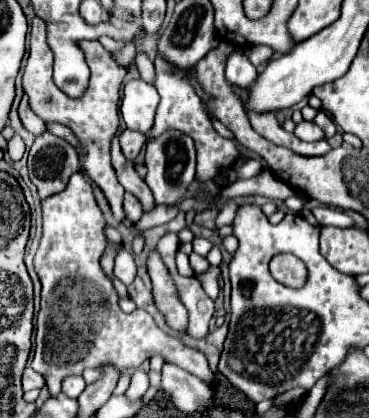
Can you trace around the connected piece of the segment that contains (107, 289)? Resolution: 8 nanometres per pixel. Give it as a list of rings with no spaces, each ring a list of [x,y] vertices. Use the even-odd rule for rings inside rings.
[[[73,173],[65,191],[43,199],[41,205],[43,237],[35,255],[35,271],[41,279],[43,293],[37,317],[37,349],[31,367],[43,373],[49,393],[57,395],[61,391],[61,381],[71,373],[81,375],[85,367],[111,363],[119,371],[135,369],[153,355],[161,355],[165,363],[179,365],[213,387],[215,373],[209,369],[207,357],[201,351],[187,347],[179,337],[167,335],[147,311],[121,311],[113,281],[101,267],[101,257],[107,249],[105,219],[85,175]],[[89,317],[103,317],[101,325],[97,325],[97,321],[89,325]]]

